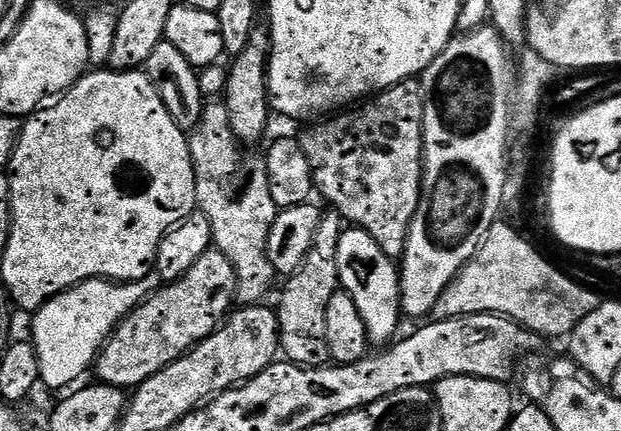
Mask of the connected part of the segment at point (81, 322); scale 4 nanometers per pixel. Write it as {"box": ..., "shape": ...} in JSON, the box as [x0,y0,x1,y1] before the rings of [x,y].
{"box":[31,275,156,389],"shape":[[[154,275],[143,280],[116,282],[114,280],[87,280],[83,284],[48,300],[34,313],[31,336],[37,350],[39,378],[42,387],[70,389],[74,380],[82,378],[94,365],[95,358],[106,344],[115,327],[156,291]]]}

